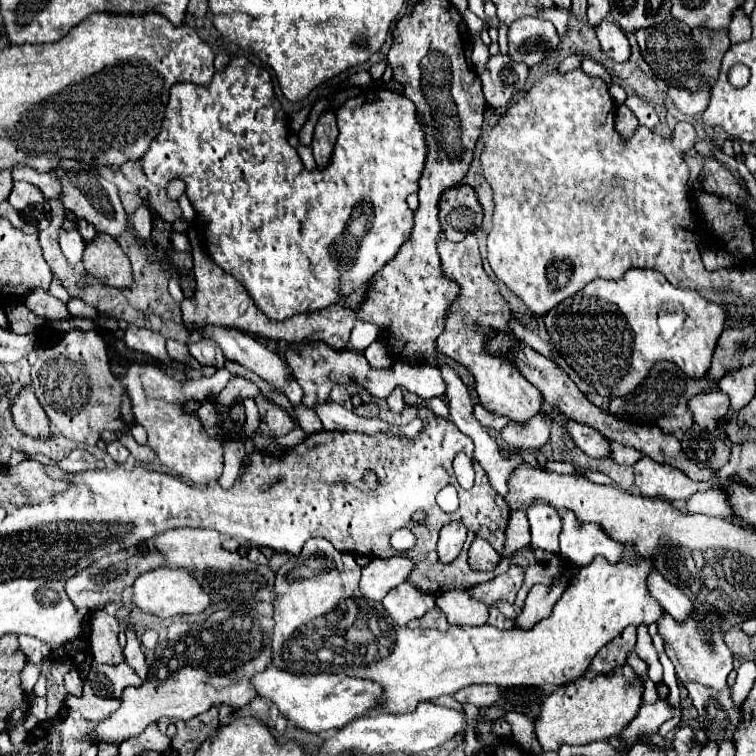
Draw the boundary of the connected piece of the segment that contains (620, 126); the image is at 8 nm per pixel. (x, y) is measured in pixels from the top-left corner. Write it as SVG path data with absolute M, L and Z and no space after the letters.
M620 105L616 111L616 131L620 133L622 139L630 139L636 133L636 129L638 129L638 119L626 105Z

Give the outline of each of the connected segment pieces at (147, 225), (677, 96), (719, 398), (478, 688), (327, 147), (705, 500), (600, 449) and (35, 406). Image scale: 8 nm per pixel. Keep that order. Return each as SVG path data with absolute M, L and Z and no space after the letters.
M138 207L134 217L132 217L132 223L134 223L134 231L138 233L138 237L148 241L150 231L152 231L152 215L150 215L150 211L146 207Z
M704 85L698 87L698 91L686 91L686 89L668 89L668 99L684 113L684 115L698 115L704 113L704 109L708 107L708 99L710 99L710 89L706 89Z
M708 391L708 393L700 393L696 397L692 397L692 401L688 401L688 409L692 411L694 423L700 425L702 429L714 429L716 421L728 415L728 395L720 393L720 391Z
M472 685L454 693L458 703L472 703L476 707L490 707L500 699L500 689L496 685Z
M326 111L320 115L314 129L314 139L312 139L312 151L314 151L314 159L318 167L324 167L328 163L336 137L338 137L336 115L334 111Z
M714 487L708 491L694 493L686 501L684 513L708 513L712 517L740 521L740 517L736 517L736 513L732 513L732 507L728 505L726 497L728 497L728 493L724 493L724 487Z
M566 421L566 431L586 455L590 455L590 457L608 457L608 439L604 439L592 427L580 425L576 421Z
M30 387L22 389L22 393L14 399L12 407L12 417L16 427L36 439L50 439L52 431L50 431L50 419L44 413L42 405L38 403L34 391Z

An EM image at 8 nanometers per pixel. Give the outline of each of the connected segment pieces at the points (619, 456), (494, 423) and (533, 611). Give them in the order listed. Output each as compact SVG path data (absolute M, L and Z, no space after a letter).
M610 443L610 449L612 449L612 453L610 453L610 459L612 461L616 461L616 463L626 463L626 465L634 465L642 455L638 453L638 451L634 451L632 447L624 447L624 445L620 445L620 443Z
M474 405L474 417L476 417L484 427L490 427L490 429L496 429L496 431L500 431L500 429L508 423L506 417L492 415L492 413L486 411L482 405Z
M558 581L550 587L546 585L534 585L526 597L522 613L516 617L516 627L520 629L532 629L538 621L548 617L552 613L552 607L568 587L568 581Z

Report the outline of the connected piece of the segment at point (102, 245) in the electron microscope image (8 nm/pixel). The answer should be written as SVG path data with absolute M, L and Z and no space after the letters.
M96 235L96 239L86 245L82 263L92 277L110 287L128 289L134 281L130 259L118 247L114 237Z

